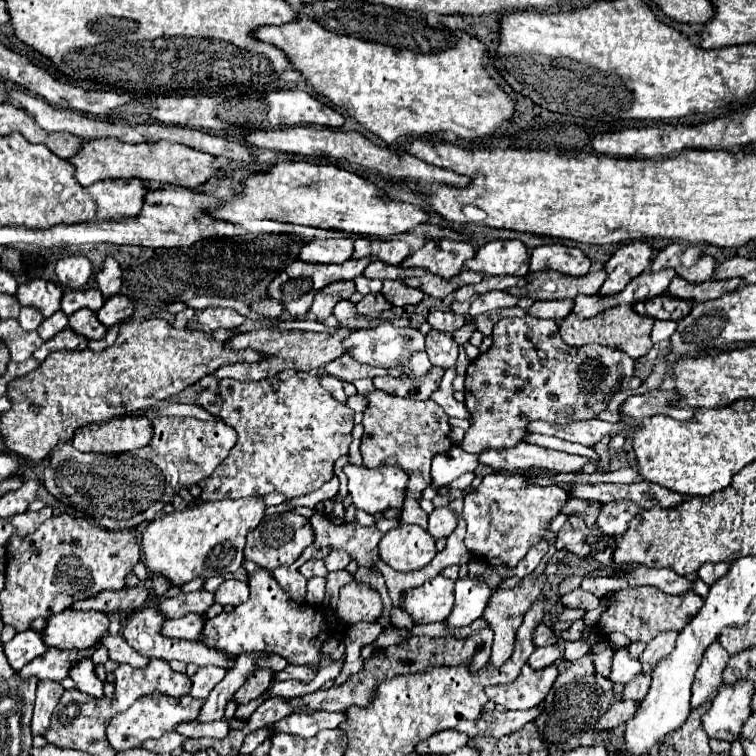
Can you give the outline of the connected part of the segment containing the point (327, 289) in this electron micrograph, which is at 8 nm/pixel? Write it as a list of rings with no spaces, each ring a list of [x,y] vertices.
[[[350,280],[332,282],[330,286],[324,286],[324,288],[316,294],[310,310],[316,314],[316,318],[318,318],[320,322],[324,322],[328,316],[332,316],[332,308],[336,306],[336,302],[348,300],[354,290],[356,290],[356,288],[354,288],[354,282],[350,282]]]

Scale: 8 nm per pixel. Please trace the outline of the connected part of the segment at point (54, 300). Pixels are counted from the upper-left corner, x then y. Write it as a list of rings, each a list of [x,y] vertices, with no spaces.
[[[36,276],[28,284],[20,284],[18,286],[16,298],[18,298],[20,306],[34,306],[48,318],[56,310],[60,310],[62,290],[52,280],[44,280],[44,278]]]

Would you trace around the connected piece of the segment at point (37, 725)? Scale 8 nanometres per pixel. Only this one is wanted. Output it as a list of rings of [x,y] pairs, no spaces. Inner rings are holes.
[[[38,682],[36,690],[36,704],[32,716],[32,734],[44,734],[50,726],[50,716],[64,694],[64,686],[60,682]]]

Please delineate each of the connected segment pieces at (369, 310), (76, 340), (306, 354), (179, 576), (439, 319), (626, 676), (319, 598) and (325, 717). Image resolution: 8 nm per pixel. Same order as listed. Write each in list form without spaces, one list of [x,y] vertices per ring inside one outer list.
[[[368,294],[356,304],[356,308],[358,308],[360,316],[376,316],[376,314],[390,310],[392,304],[388,304],[382,294]]]
[[[66,328],[66,330],[62,330],[62,334],[46,340],[34,352],[34,358],[42,362],[50,352],[56,352],[56,350],[86,350],[86,348],[88,348],[88,340],[84,336],[78,336],[74,330]]]
[[[338,328],[336,332],[280,332],[280,330],[254,330],[254,332],[244,332],[234,336],[232,340],[226,342],[226,346],[230,348],[258,348],[262,352],[268,354],[266,360],[256,362],[256,364],[230,364],[224,366],[222,370],[214,372],[216,380],[222,378],[234,378],[234,380],[262,380],[262,378],[270,378],[276,376],[282,370],[294,368],[294,370],[318,370],[324,364],[340,358],[342,354],[346,354],[346,348],[342,346],[342,340],[346,338],[346,334],[350,334],[350,328]]]
[[[224,498],[218,502],[198,502],[194,508],[184,508],[182,512],[168,512],[148,524],[142,536],[142,552],[144,562],[150,572],[164,576],[172,586],[182,586],[184,582],[190,582],[192,578],[210,578],[210,576],[224,576],[230,572],[236,572],[244,562],[244,542],[246,534],[254,530],[260,520],[264,518],[266,504],[262,498]]]
[[[432,312],[428,316],[428,324],[434,328],[434,330],[440,330],[440,332],[456,332],[464,326],[466,318],[460,316],[460,314],[452,314],[452,312]]]
[[[616,648],[612,656],[612,670],[610,670],[610,680],[612,682],[630,682],[634,676],[642,672],[642,666],[638,660],[630,658],[628,648]]]
[[[310,578],[308,580],[308,596],[306,596],[308,604],[314,606],[314,604],[324,602],[324,584],[326,584],[324,578]]]
[[[300,712],[300,714],[290,714],[274,722],[270,730],[274,734],[286,732],[286,734],[294,734],[300,738],[312,738],[324,728],[338,728],[338,724],[344,720],[346,720],[344,712],[314,712],[314,714]]]

